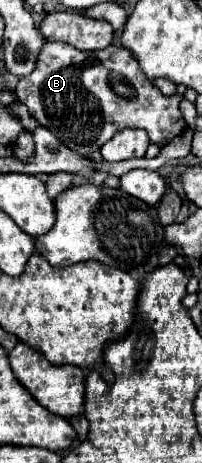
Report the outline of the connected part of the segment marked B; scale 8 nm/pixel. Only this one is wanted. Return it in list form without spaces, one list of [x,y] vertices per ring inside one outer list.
[[[46,42],[36,58],[36,68],[28,76],[20,78],[16,96],[44,128],[82,156],[90,156],[124,126],[144,128],[150,140],[160,146],[178,136],[186,126],[178,110],[182,96],[164,96],[154,88],[138,68],[134,54],[124,46],[82,52],[68,44]]]

